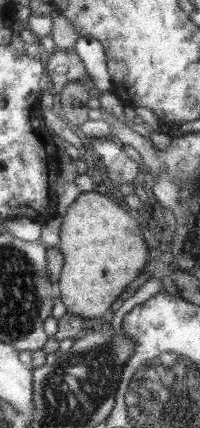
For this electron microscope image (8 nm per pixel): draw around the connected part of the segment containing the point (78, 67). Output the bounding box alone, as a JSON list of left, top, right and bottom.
[47,46,89,93]

